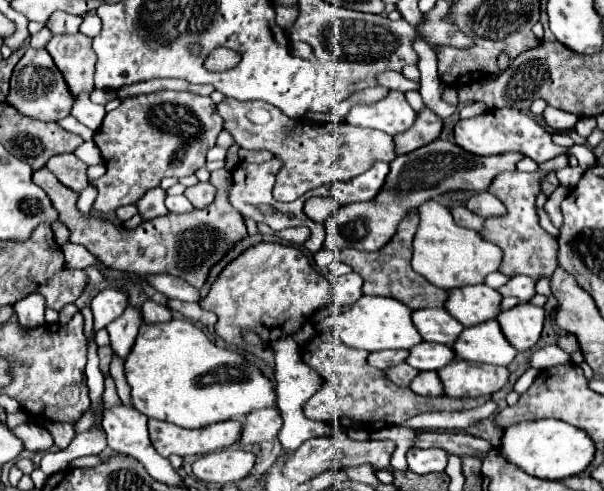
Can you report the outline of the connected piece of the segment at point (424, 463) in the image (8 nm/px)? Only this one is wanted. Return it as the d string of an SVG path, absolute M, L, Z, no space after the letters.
M410 448L406 452L408 468L416 474L444 472L448 463L448 453L440 448Z

